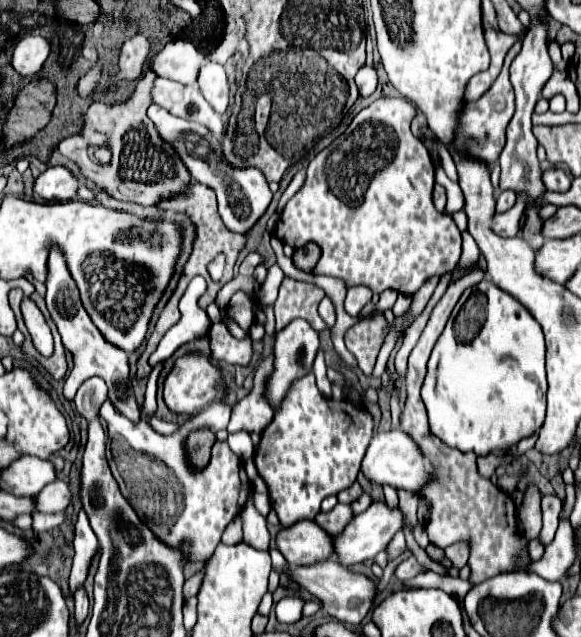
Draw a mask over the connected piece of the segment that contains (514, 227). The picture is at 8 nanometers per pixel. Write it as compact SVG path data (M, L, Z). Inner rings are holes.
M518 196L516 204L512 210L504 212L504 214L496 214L494 220L492 220L492 230L500 236L506 236L506 238L512 238L512 236L520 236L520 218L522 218L522 212L525 208L525 198Z

